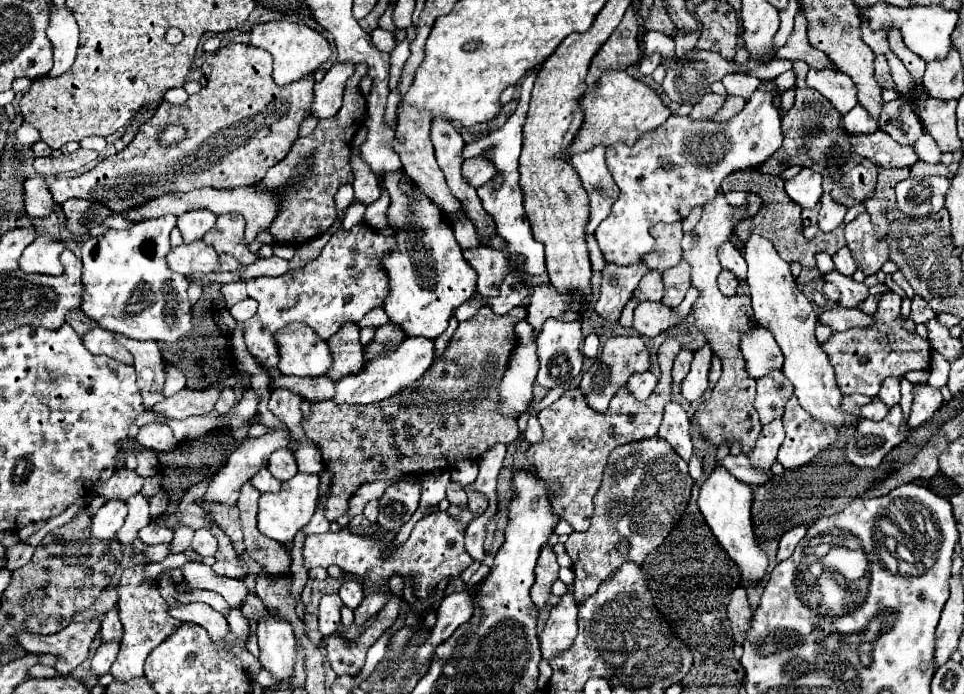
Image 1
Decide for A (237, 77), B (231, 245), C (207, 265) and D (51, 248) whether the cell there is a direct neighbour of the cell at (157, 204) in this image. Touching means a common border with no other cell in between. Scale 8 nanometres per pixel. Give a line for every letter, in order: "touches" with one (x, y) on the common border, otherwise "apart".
A: touches (185, 191)
B: touches (244, 220)
C: apart
D: apart

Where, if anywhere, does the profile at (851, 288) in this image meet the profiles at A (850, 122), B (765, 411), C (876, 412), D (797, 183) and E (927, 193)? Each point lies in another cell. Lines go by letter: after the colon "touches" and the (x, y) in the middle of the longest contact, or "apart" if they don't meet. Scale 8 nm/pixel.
A: apart
B: apart
C: apart
D: apart
E: apart

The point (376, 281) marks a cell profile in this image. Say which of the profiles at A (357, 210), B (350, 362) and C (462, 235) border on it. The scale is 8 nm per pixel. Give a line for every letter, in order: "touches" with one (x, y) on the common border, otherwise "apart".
A: touches (351, 227)
B: touches (339, 328)
C: apart

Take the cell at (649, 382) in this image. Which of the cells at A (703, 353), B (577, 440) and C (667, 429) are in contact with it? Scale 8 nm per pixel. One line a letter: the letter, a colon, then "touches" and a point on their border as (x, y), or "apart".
A: apart
B: touches (636, 398)
C: apart

